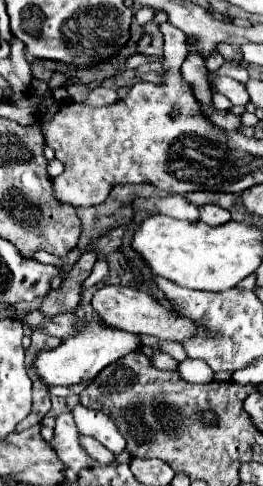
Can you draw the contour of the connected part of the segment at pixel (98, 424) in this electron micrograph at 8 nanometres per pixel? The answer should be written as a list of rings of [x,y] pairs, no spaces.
[[[78,404],[78,406],[74,406],[72,414],[74,414],[74,420],[76,420],[76,426],[78,426],[80,434],[86,434],[86,436],[92,436],[92,438],[100,440],[114,454],[122,452],[126,447],[124,437],[114,426],[112,418],[108,418],[106,412],[90,410],[90,408]]]

